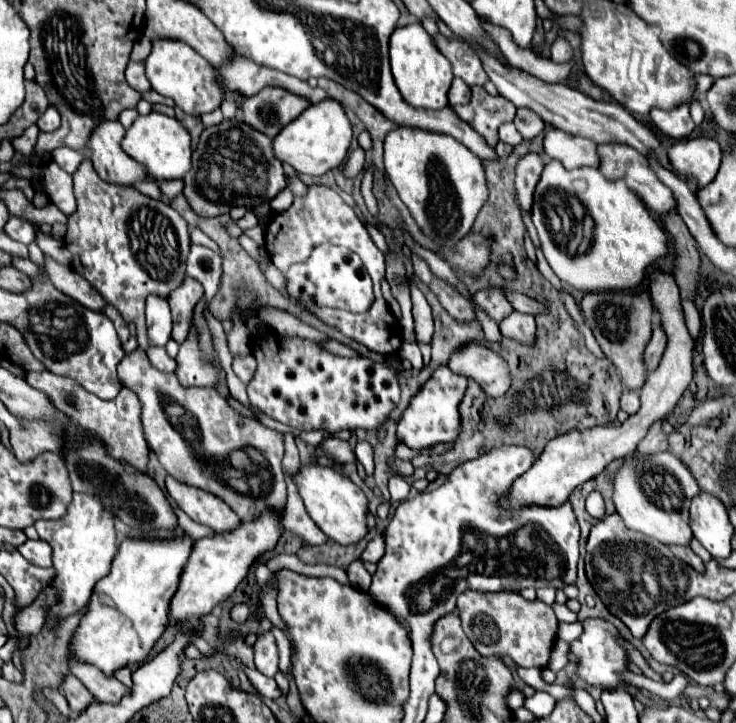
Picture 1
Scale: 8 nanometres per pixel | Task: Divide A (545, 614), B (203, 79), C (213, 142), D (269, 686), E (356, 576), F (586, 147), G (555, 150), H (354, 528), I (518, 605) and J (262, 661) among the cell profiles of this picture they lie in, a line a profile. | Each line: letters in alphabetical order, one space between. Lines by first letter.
A I
B
C
D
E
F G
H
J

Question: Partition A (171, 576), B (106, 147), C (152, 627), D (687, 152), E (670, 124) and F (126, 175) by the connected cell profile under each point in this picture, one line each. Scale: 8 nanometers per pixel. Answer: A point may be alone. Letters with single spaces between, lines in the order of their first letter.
A C
B F
D
E

